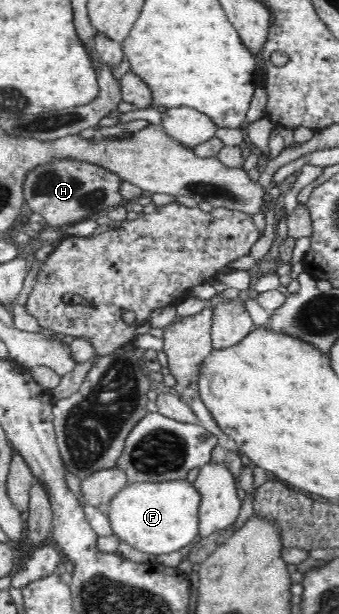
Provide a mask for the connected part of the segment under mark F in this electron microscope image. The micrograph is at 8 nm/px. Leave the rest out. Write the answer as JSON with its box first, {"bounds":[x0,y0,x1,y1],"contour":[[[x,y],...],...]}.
{"bounds":[106,478,201,556],"contour":[[[186,478],[154,483],[129,482],[107,505],[106,514],[119,540],[128,542],[136,550],[158,556],[184,548],[199,534],[201,503],[199,492]]]}

